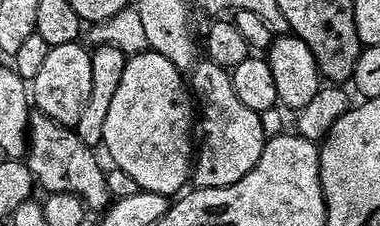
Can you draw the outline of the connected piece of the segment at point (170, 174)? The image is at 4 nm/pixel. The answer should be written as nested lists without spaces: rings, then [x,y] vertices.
[[[146,49],[128,57],[121,72],[121,84],[117,84],[117,93],[105,115],[101,146],[107,149],[117,169],[133,176],[140,190],[175,196],[188,185],[193,165],[193,98],[184,75],[165,56]]]

